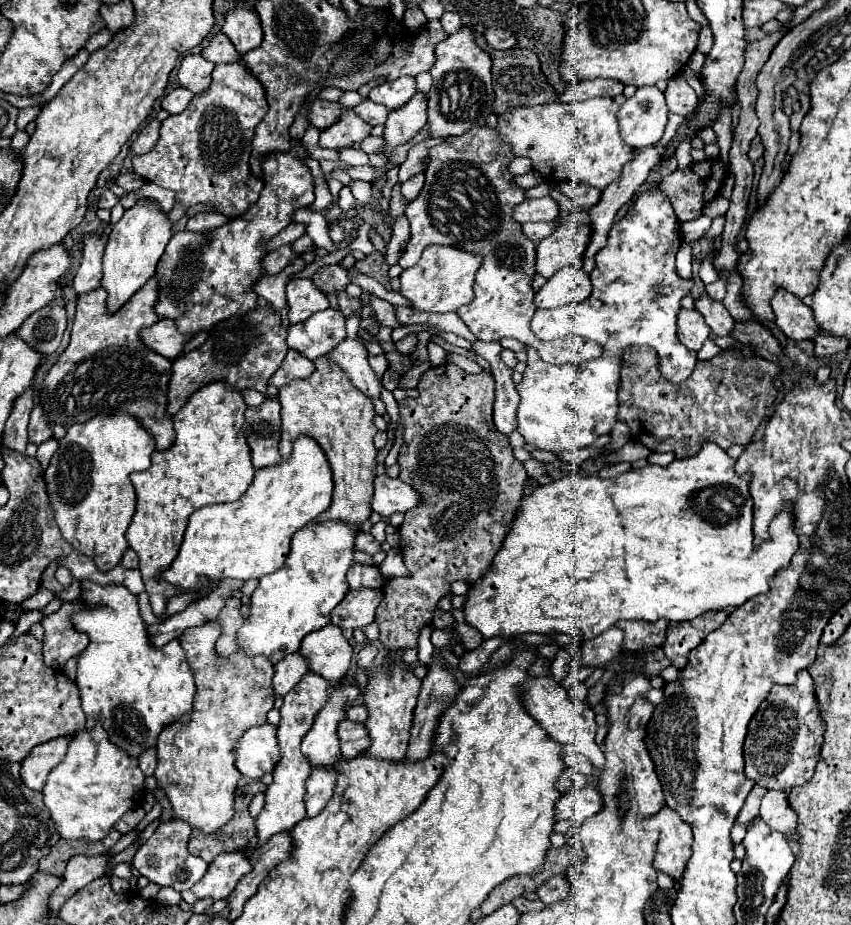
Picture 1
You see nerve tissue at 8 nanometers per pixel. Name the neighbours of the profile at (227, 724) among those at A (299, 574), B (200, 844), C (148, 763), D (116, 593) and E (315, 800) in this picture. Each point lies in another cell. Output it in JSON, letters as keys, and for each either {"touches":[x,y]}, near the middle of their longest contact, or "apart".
{"A":{"touches":[257,654]},"B":{"touches":[226,822]},"C":{"touches":[156,760]},"D":{"touches":[193,695]},"E":"apart"}

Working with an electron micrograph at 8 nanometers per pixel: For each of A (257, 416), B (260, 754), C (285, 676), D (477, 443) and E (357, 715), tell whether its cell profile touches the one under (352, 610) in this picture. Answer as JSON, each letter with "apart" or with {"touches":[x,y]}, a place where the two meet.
{"A":"apart","B":"apart","C":"apart","D":{"touches":[378,604]},"E":"apart"}

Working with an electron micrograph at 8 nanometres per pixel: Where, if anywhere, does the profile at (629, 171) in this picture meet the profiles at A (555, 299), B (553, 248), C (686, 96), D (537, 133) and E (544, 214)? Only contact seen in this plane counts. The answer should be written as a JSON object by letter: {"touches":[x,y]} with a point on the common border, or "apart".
{"A":{"touches":[584,270]},"B":{"touches":[589,242]},"C":{"touches":[678,114]},"D":{"touches":[621,171]},"E":"apart"}

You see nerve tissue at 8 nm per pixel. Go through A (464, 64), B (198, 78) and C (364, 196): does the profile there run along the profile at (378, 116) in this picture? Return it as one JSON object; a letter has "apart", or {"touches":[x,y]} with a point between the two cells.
{"A":"apart","B":"apart","C":"apart"}

